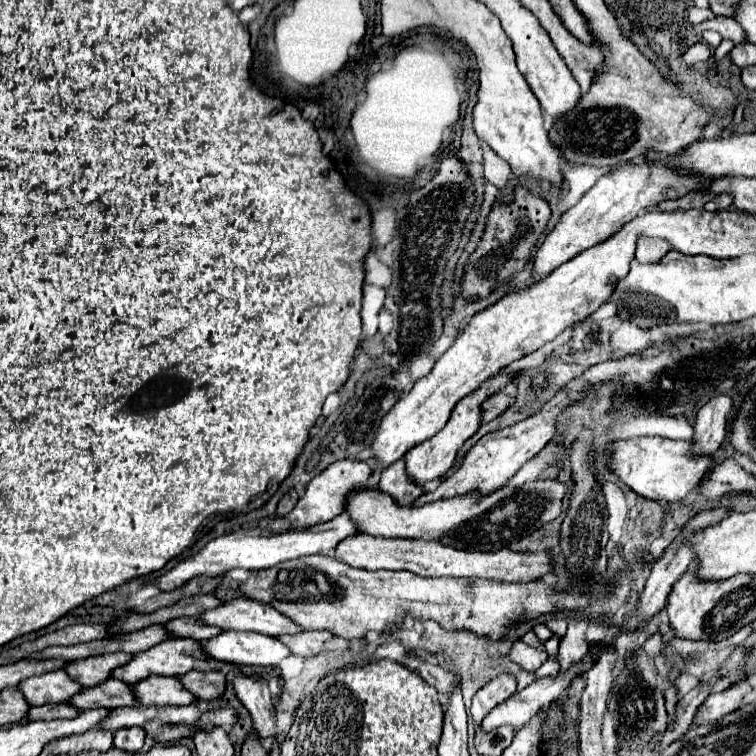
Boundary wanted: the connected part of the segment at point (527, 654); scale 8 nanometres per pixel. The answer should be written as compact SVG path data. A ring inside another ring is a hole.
M515 639L507 658L527 671L535 671L548 659L548 653L543 644L535 649Z

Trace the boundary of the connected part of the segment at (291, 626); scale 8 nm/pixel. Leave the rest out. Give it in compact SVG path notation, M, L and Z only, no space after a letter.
M250 598L228 600L216 608L202 612L198 620L222 630L248 630L268 636L300 632L300 628L292 620L286 620L286 616L282 616L268 604L258 604Z

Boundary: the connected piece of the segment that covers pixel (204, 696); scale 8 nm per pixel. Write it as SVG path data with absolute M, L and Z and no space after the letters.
M190 670L182 676L178 676L180 684L190 690L198 700L212 700L222 696L224 686L226 686L226 678L224 672L220 670L212 670L212 672L198 672L198 670Z

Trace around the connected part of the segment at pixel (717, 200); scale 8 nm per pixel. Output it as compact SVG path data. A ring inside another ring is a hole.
M722 194L722 196L714 196L706 206L704 206L704 210L710 210L710 212L718 212L718 210L726 210L726 208L730 208L732 206L732 200L730 200L730 196L726 196L726 194Z

